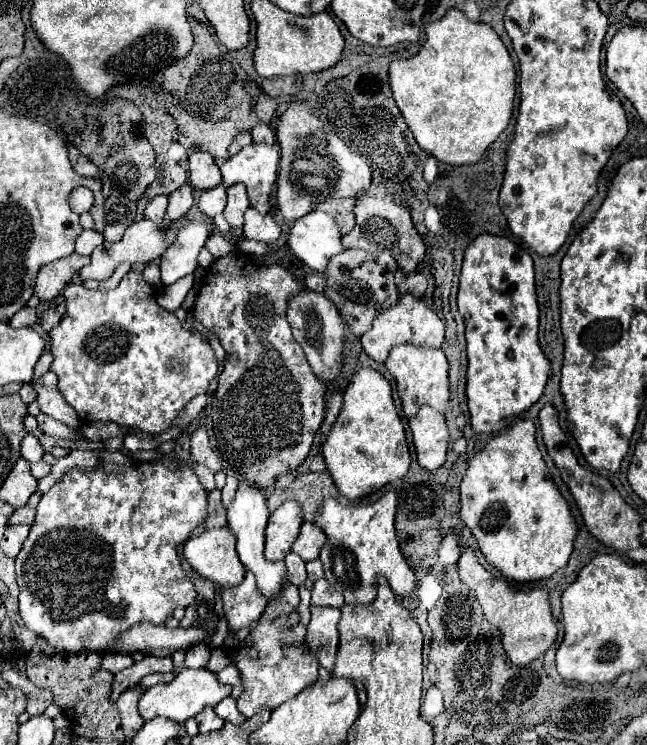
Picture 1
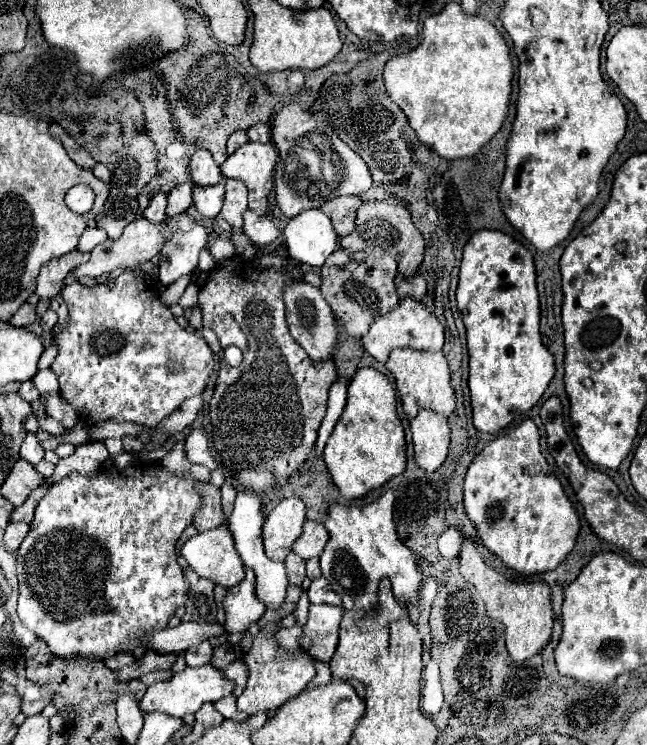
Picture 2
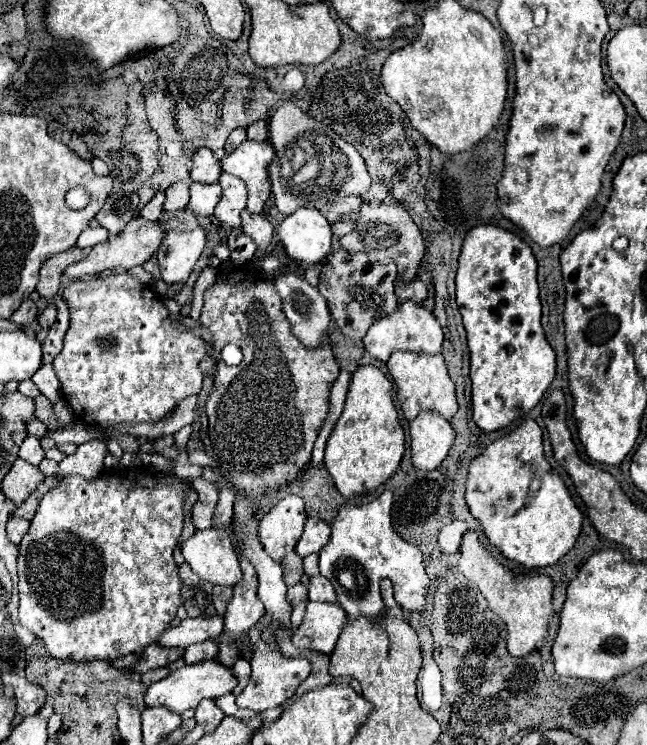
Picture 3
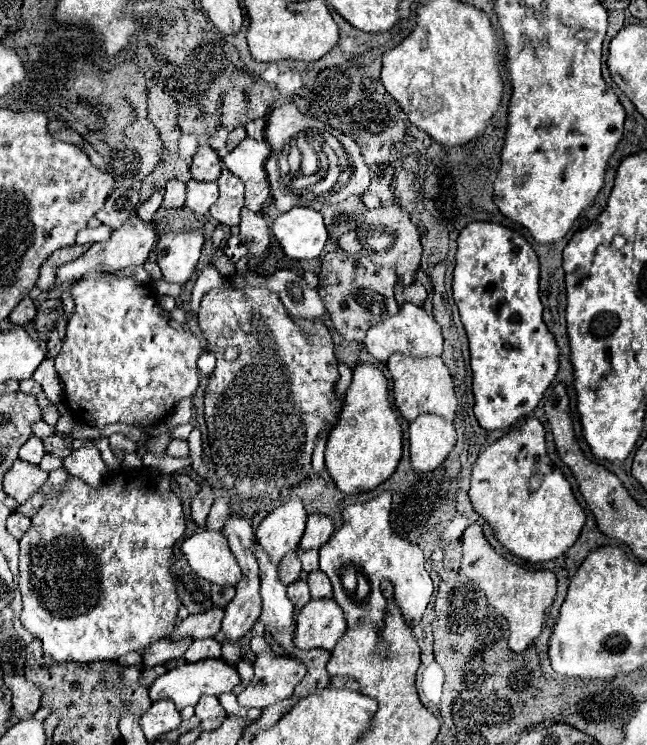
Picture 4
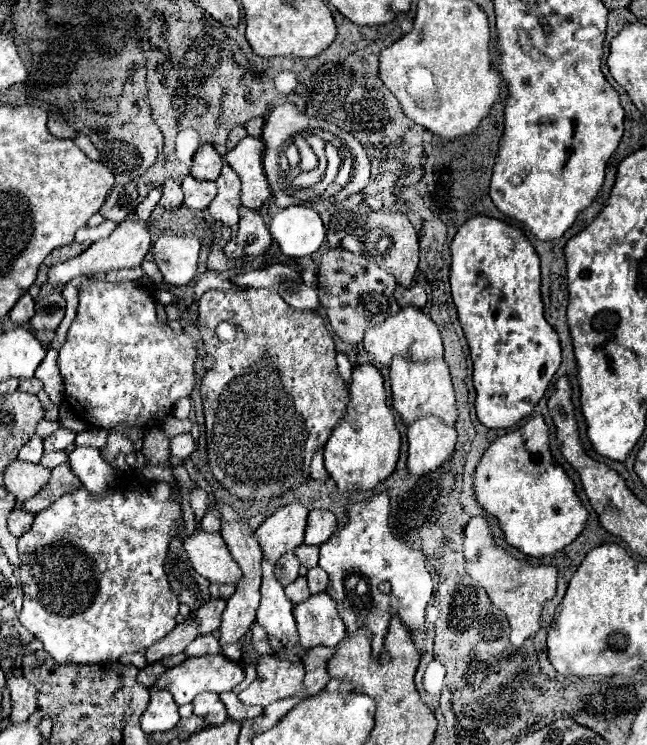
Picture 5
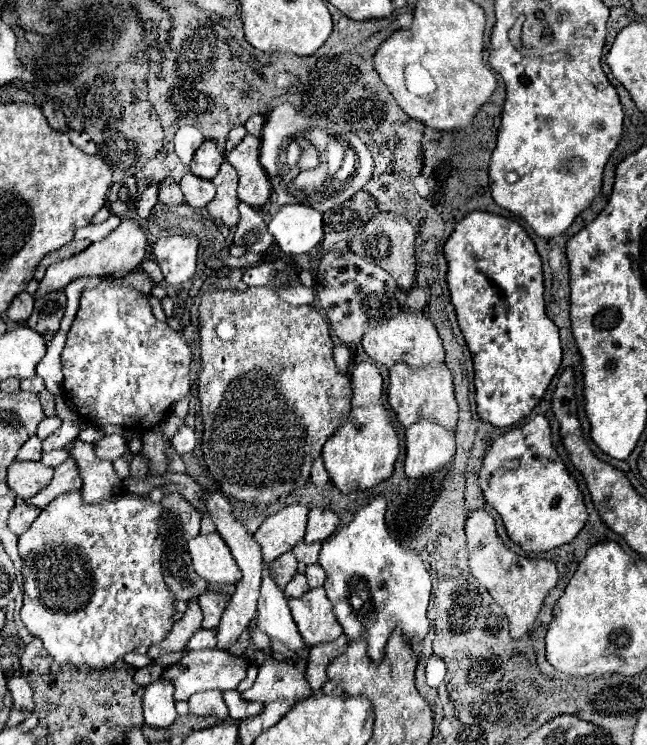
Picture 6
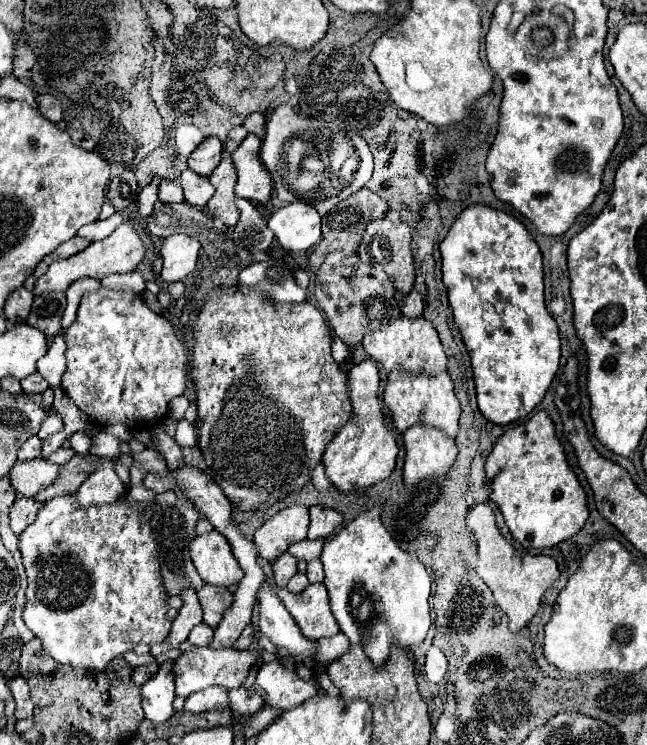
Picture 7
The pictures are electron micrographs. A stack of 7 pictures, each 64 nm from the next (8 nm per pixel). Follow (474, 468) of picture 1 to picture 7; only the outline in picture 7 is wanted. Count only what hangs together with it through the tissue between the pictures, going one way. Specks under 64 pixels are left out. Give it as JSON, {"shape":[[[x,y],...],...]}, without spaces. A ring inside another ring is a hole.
{"shape":[[[546,412],[534,414],[526,424],[498,438],[486,460],[490,500],[502,510],[512,536],[524,548],[546,548],[572,538],[588,520],[586,492],[570,468],[556,438],[554,422]]]}

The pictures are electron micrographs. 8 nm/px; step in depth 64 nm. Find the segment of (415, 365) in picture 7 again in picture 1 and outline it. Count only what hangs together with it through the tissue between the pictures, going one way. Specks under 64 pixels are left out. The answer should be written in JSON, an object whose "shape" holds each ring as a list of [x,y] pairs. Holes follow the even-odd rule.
{"shape":[[[410,294],[402,296],[398,304],[380,312],[372,322],[372,328],[362,336],[364,352],[376,362],[384,362],[388,358],[388,352],[400,344],[414,344],[422,348],[442,348],[444,344],[444,322],[436,316],[430,306]]]}

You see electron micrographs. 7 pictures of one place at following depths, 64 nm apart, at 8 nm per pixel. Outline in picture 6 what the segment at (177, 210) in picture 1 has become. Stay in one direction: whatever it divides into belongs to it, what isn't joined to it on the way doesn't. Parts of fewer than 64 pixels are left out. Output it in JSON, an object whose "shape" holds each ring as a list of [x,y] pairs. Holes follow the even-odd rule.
{"shape":[[[164,180],[164,182],[160,184],[158,200],[160,200],[162,204],[170,204],[170,206],[182,204],[182,202],[184,202],[184,196],[182,196],[180,184],[178,184],[178,182],[172,182],[172,180]]]}

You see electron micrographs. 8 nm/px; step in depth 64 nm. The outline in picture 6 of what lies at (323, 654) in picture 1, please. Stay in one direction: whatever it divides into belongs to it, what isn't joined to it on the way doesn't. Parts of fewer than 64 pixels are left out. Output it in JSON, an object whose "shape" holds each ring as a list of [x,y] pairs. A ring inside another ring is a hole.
{"shape":[[[312,588],[300,598],[286,598],[292,610],[294,622],[308,646],[318,642],[332,642],[342,634],[342,626],[338,624],[332,604],[326,598],[324,588]]]}

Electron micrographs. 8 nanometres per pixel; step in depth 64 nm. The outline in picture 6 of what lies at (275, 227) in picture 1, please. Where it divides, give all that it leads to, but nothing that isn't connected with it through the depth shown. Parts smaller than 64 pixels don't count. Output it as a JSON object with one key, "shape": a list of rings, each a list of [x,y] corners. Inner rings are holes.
{"shape":[[[240,202],[238,210],[240,210],[240,222],[234,234],[234,244],[246,248],[248,252],[262,254],[264,250],[270,248],[274,236],[268,232],[262,214],[258,214],[252,206]]]}

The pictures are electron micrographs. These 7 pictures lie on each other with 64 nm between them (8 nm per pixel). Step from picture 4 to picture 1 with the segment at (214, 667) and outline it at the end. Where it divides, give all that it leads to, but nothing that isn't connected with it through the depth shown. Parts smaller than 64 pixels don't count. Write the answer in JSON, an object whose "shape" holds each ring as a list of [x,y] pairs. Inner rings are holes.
{"shape":[[[184,668],[176,674],[176,678],[168,684],[156,684],[152,688],[148,688],[138,704],[138,710],[142,714],[144,720],[152,720],[156,716],[164,716],[176,722],[184,722],[190,716],[196,716],[204,706],[216,706],[220,700],[228,698],[232,692],[232,686],[218,682],[216,674],[210,672],[208,668]]]}

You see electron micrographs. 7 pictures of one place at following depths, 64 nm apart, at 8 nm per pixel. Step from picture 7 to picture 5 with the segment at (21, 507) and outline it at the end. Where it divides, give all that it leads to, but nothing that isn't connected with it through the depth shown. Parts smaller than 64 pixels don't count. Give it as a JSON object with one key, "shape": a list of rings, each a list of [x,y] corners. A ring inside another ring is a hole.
{"shape":[[[16,508],[16,510],[8,516],[8,530],[10,530],[16,538],[20,538],[20,536],[32,526],[34,516],[36,516],[36,514],[32,514],[32,512],[26,512],[26,510],[22,510],[22,508]]]}

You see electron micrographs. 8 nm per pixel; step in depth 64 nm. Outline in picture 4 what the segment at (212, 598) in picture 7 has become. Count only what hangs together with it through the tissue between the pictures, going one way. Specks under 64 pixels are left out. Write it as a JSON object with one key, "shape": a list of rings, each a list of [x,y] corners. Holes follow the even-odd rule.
{"shape":[[[212,606],[206,612],[200,614],[190,614],[186,620],[182,620],[182,624],[178,624],[174,628],[174,632],[170,636],[192,636],[194,640],[200,638],[208,638],[214,636],[220,630],[220,622],[224,616],[224,608],[220,606]]]}

